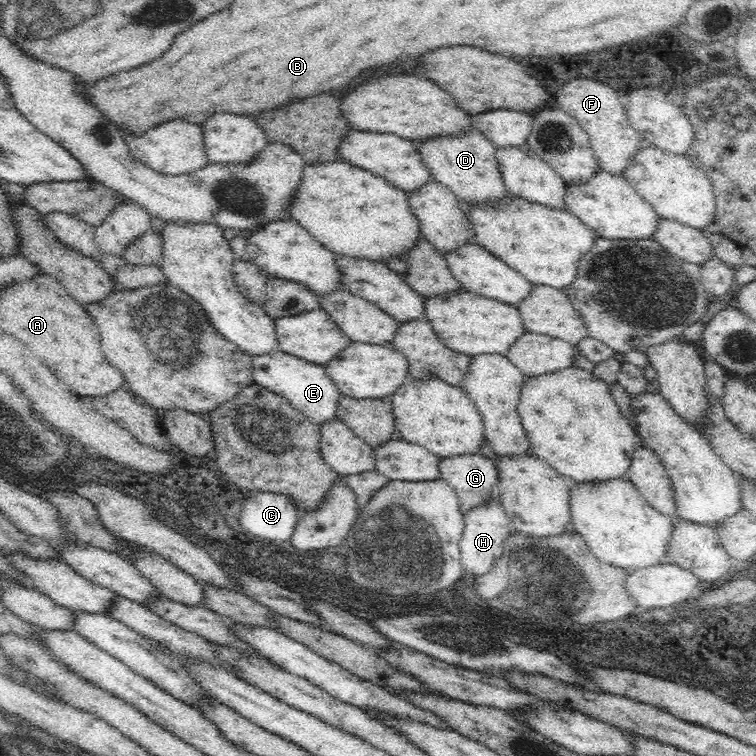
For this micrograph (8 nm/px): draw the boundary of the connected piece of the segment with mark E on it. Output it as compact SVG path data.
M276 350L264 356L254 356L252 378L254 383L289 400L294 409L308 416L312 422L323 425L337 420L338 402L343 394L326 372L325 365L310 364L297 356Z

